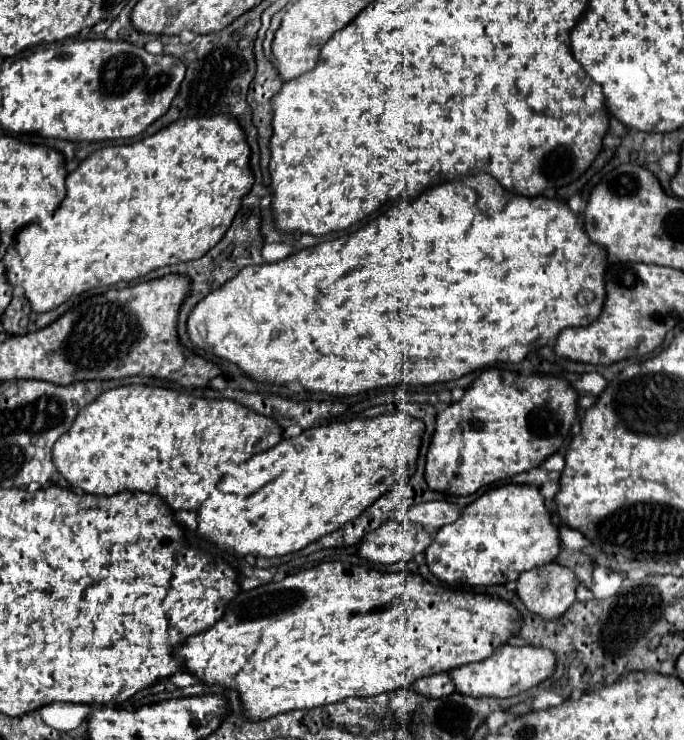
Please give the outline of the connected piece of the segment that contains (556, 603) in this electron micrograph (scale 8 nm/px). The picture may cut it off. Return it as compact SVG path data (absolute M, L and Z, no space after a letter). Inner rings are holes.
M548 563L522 573L516 591L528 611L544 619L556 619L576 601L576 585L578 579L572 569Z

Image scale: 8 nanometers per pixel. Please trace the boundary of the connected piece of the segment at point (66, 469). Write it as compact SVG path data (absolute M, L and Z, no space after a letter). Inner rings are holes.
M124 385L110 389L82 409L70 429L54 445L58 473L90 495L114 495L120 491L146 491L160 495L172 509L198 511L218 481L238 463L282 441L282 427L230 399L200 399L176 389L150 385Z

